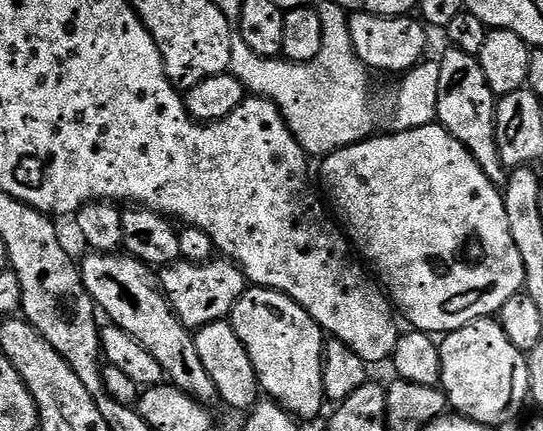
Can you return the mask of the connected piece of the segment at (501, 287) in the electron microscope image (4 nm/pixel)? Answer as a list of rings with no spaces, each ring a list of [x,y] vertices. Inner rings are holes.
[[[432,123],[425,127],[406,129],[400,133],[368,137],[366,141],[359,141],[356,145],[347,145],[343,149],[335,149],[326,154],[321,164],[323,166],[320,167],[319,173],[317,169],[317,181],[321,186],[321,193],[326,204],[330,206],[333,213],[333,208],[335,208],[334,216],[348,242],[357,250],[358,256],[373,270],[378,284],[385,290],[394,308],[402,316],[403,313],[407,316],[407,321],[411,324],[408,326],[414,327],[421,333],[446,335],[474,321],[494,318],[499,309],[505,307],[505,303],[509,303],[509,299],[513,299],[513,295],[517,295],[524,288],[525,267],[521,263],[521,251],[517,251],[517,243],[513,243],[513,235],[509,231],[509,215],[505,215],[505,203],[500,186],[494,185],[489,180],[485,171],[481,171],[481,167],[473,159],[473,155],[469,155],[467,148],[457,139],[453,139],[453,135],[449,135],[449,131],[445,131],[442,125]]]

